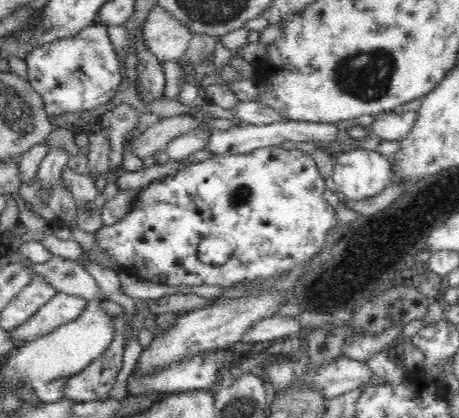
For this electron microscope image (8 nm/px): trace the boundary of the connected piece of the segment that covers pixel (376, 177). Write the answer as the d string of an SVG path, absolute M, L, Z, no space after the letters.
M354 149L340 154L331 174L338 192L357 201L376 196L394 182L392 162L382 154Z

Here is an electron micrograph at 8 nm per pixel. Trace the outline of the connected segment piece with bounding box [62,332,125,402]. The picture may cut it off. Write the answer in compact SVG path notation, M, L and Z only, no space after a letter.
M116 334L110 346L82 372L64 384L64 398L76 402L106 399L122 368L124 334Z

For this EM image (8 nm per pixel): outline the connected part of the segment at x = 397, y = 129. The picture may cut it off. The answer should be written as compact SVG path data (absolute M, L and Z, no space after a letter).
M384 112L375 116L376 120L368 129L370 134L374 134L384 140L402 140L408 136L414 128L417 120L417 114L414 112L404 112L404 114L396 114L396 112Z

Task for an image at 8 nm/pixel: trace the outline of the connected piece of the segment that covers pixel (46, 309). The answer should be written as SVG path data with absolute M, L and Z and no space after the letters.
M57 291L57 293L41 306L24 324L8 331L14 345L19 346L22 342L30 342L36 337L44 336L55 328L76 320L82 310L86 308L88 301L78 295L70 295Z

